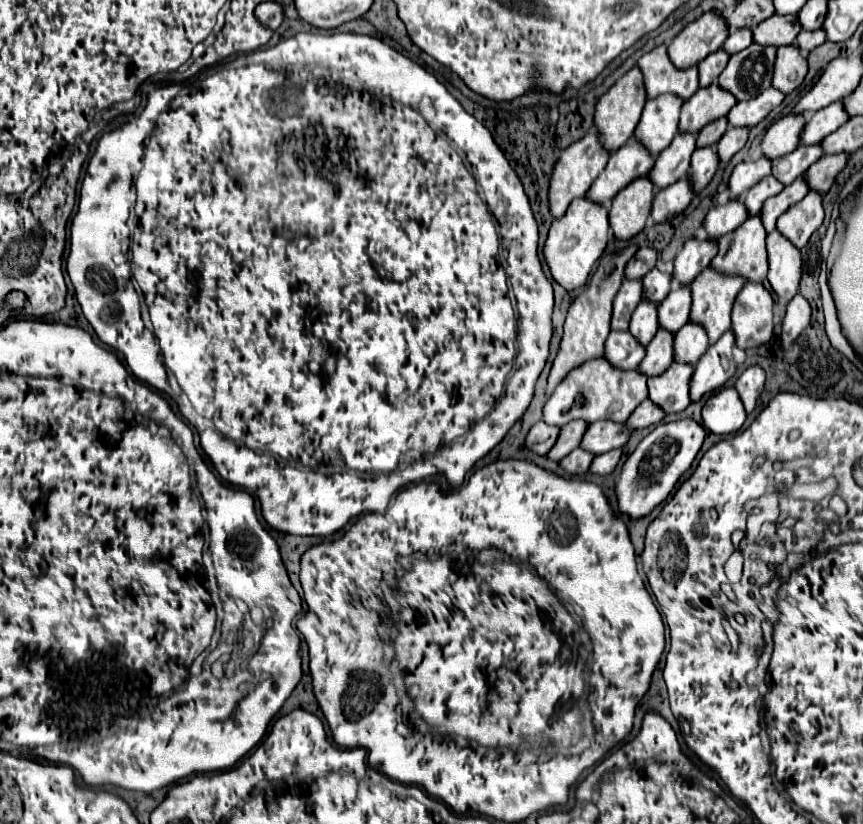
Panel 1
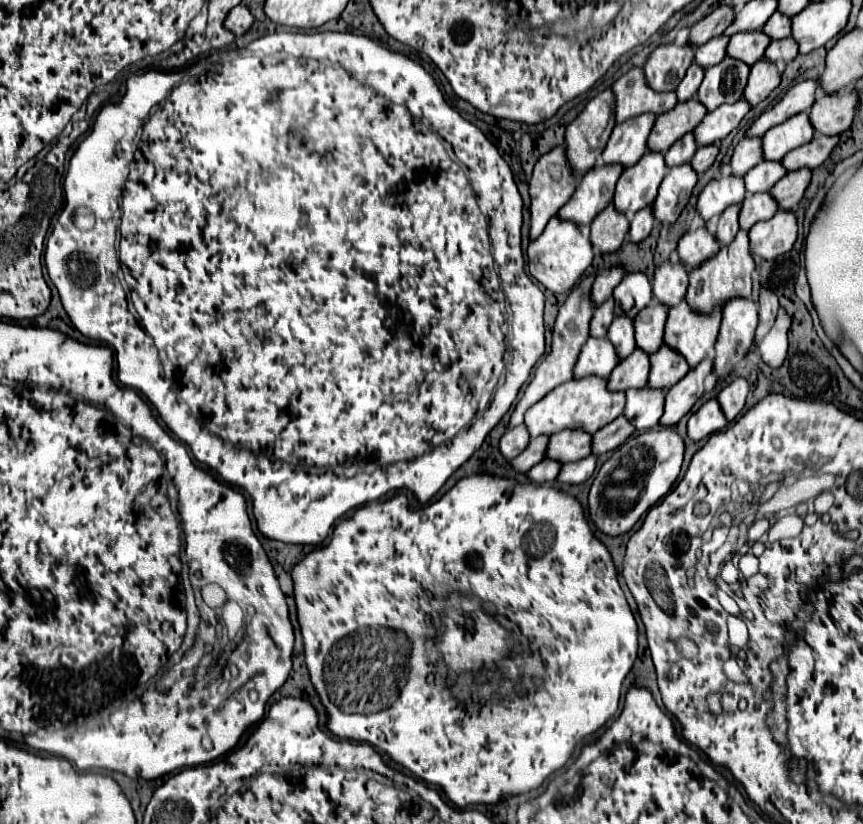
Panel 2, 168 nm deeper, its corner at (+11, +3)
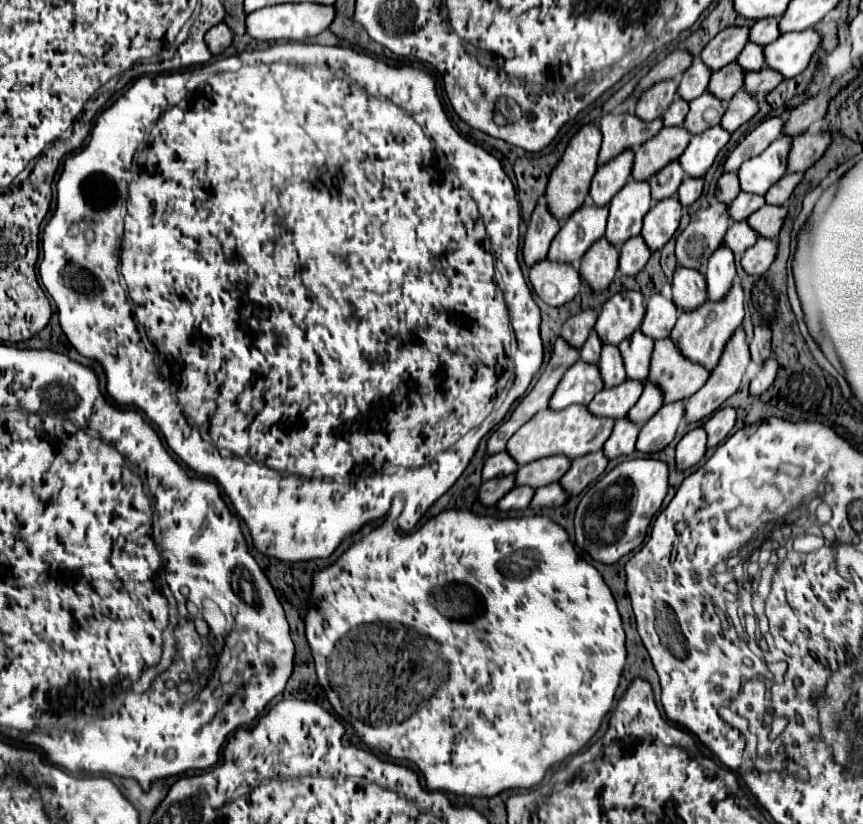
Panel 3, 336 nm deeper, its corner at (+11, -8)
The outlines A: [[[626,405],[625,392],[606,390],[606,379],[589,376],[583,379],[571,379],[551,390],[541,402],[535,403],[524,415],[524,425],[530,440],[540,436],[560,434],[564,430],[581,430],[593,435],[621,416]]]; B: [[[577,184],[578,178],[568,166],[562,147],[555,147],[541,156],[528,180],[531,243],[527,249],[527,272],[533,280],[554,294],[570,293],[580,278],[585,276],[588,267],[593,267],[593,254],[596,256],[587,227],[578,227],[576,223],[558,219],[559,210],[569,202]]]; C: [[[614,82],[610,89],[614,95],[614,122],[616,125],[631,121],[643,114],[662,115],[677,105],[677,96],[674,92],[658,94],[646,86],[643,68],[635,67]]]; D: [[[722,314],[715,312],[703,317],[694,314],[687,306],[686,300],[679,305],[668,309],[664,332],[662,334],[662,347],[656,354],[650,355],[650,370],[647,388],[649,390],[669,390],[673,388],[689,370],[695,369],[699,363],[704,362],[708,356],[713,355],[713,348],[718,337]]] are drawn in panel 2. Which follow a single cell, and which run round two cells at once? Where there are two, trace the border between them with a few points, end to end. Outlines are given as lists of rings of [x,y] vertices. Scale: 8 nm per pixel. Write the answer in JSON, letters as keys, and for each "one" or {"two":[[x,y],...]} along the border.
{"A":"one","B":{"two":[[557,216],[553,216],[546,223],[540,234],[531,240]]},"C":"one","D":{"two":[[662,344],[677,353],[690,369]]}}

